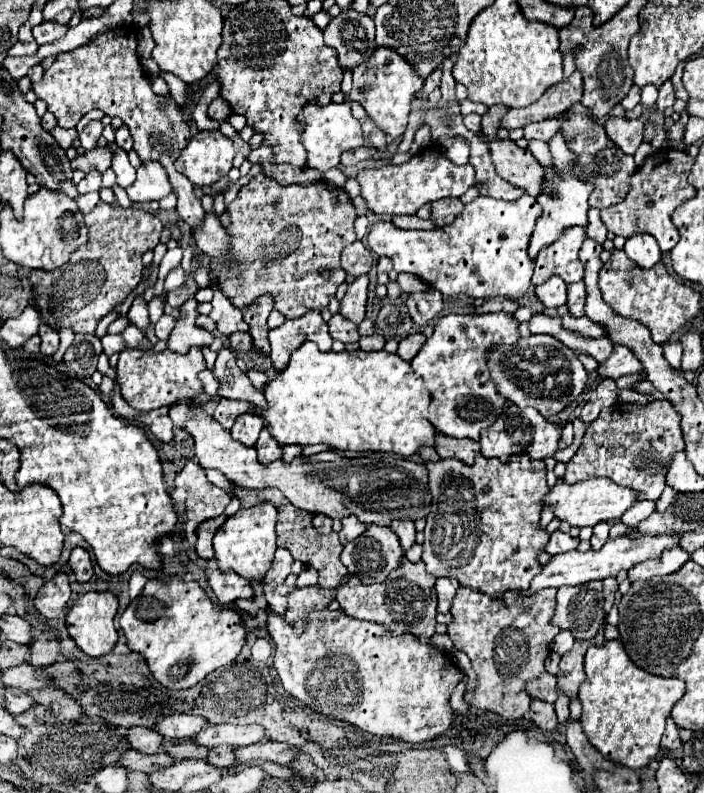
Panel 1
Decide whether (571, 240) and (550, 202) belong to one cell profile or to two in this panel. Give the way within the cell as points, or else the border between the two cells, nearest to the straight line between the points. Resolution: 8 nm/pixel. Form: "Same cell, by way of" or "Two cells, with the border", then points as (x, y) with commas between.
Two cells, with the border (535, 262), (538, 254), (547, 247), (552, 246), (553, 243), (556, 243), (557, 239), (566, 230), (573, 227), (585, 228)

